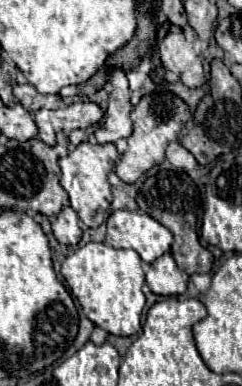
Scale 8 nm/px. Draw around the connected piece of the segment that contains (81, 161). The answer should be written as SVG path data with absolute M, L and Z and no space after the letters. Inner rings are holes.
M83 142L73 152L69 152L65 158L59 160L61 186L69 194L71 208L77 212L77 216L89 228L97 228L109 218L109 212L111 212L109 210L109 206L111 206L111 186L107 182L107 176L115 166L115 158L119 158L119 154L117 154L117 148L113 144Z

